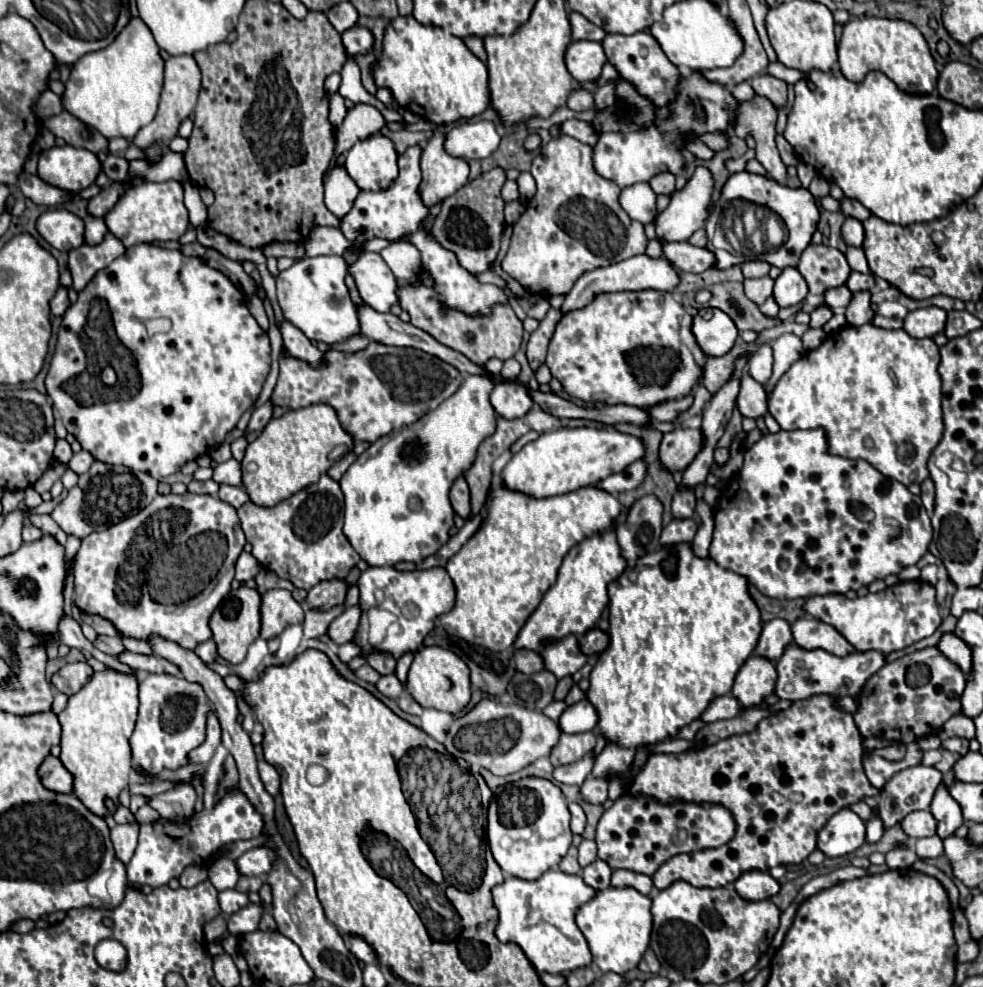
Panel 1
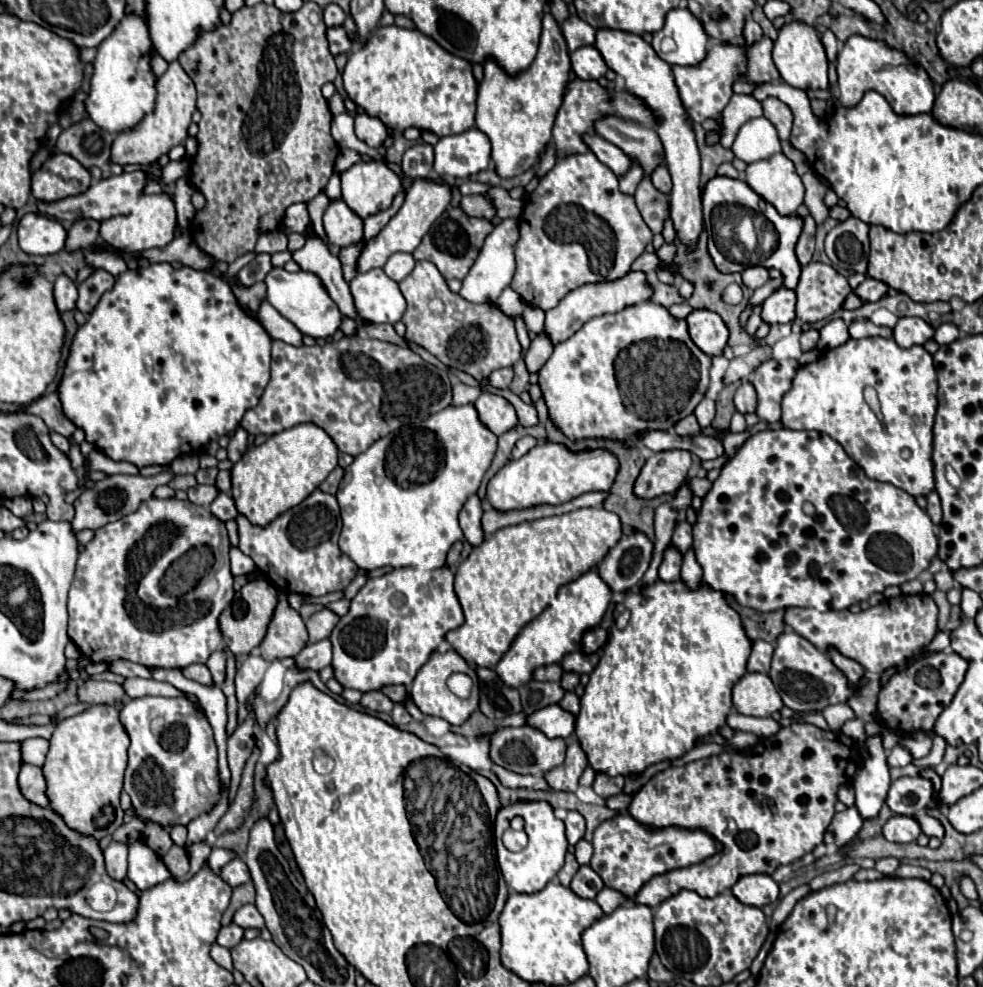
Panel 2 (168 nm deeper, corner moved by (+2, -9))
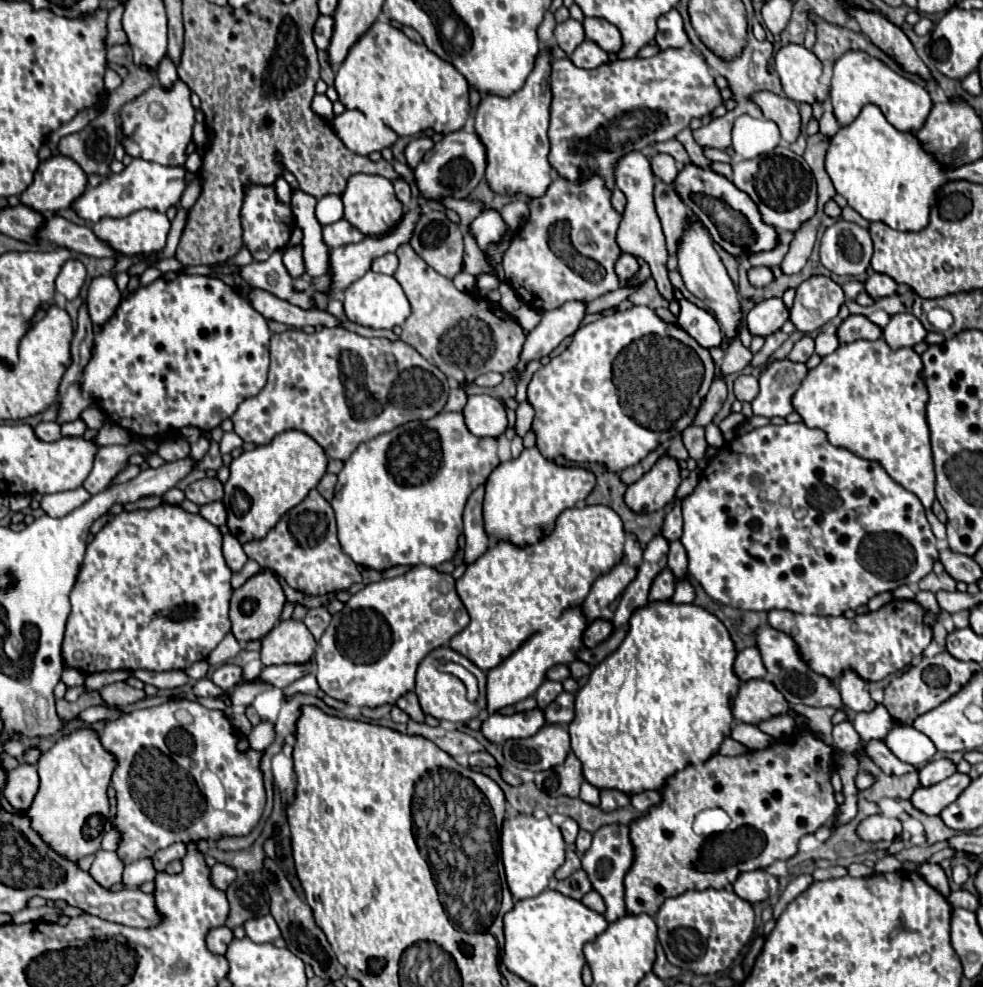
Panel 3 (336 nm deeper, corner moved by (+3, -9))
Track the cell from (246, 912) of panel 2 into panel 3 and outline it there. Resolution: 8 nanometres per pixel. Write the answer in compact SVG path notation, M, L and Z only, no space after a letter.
M264 915L260 919L248 919L248 923L244 923L244 929L254 943L272 943L276 937L280 937L280 929L272 915Z

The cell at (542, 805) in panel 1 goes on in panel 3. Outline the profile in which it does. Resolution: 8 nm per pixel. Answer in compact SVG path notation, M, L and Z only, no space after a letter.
M516 815L508 817L502 825L502 863L506 871L506 881L516 899L536 897L544 889L548 889L550 879L554 877L556 869L564 863L564 849L566 843L562 833L548 817L534 817L534 815Z

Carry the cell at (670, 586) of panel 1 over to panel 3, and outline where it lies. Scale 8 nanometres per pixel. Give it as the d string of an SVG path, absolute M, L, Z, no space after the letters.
M650 601L648 605L636 609L630 617L628 633L626 633L622 645L592 669L588 683L576 695L576 715L574 715L568 731L570 731L570 739L572 739L572 751L582 763L584 779L590 781L598 789L618 789L618 791L632 795L632 793L640 793L646 789L658 791L666 783L668 775L676 775L678 771L682 771L686 767L699 767L705 763L718 751L720 743L730 735L730 729L734 723L732 701L734 701L734 695L738 693L738 687L740 687L738 675L734 671L734 661L736 661L736 647L732 643L728 629L724 627L724 623L716 615L712 615L704 607L694 605L694 603L678 605L672 601Z

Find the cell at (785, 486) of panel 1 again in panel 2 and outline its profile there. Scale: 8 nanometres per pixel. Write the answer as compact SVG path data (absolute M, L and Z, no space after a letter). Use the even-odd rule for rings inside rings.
M769 429L751 435L741 449L721 467L719 477L713 481L709 493L703 497L701 507L697 509L697 521L693 525L693 549L697 563L703 569L703 581L731 595L739 605L757 609L757 611L777 611L787 607L813 607L817 611L829 609L849 609L855 603L867 601L873 593L883 593L889 585L903 585L905 581L917 579L923 571L927 571L931 559L937 555L937 535L933 531L933 523L929 515L915 503L915 497L893 487L891 483L881 483L867 479L863 469L845 453L845 449L833 441L829 435L819 431L793 431L793 429ZM809 501L815 507L815 515L803 513L803 503Z

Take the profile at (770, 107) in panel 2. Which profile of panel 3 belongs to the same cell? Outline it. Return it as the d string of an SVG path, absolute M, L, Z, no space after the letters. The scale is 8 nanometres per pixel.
M758 91L752 95L752 103L756 103L764 117L774 121L780 127L780 135L786 143L794 143L800 135L800 113L796 103L784 95L776 95L770 91Z

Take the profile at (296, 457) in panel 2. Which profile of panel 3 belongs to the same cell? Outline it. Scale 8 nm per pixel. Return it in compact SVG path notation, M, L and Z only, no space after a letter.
M284 431L276 435L268 445L260 445L242 453L230 463L230 479L224 483L224 505L228 511L230 533L240 541L252 541L266 537L266 533L278 523L278 519L292 507L296 507L310 489L318 485L328 467L328 455L324 449L304 431Z

